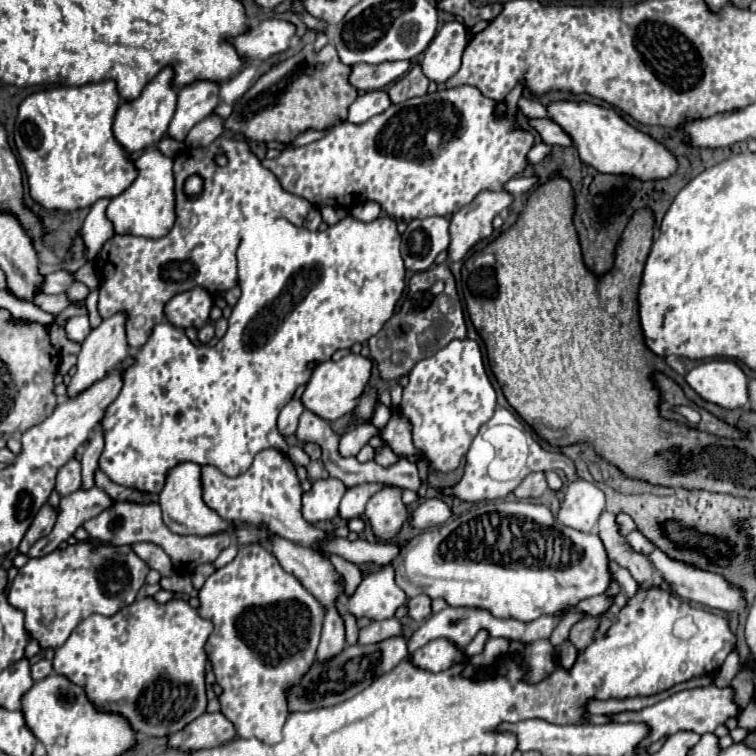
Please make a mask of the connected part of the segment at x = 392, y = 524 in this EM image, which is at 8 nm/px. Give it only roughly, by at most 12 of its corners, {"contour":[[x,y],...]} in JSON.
{"contour":[[386,485],[366,503],[372,533],[392,541],[410,521],[404,489]]}

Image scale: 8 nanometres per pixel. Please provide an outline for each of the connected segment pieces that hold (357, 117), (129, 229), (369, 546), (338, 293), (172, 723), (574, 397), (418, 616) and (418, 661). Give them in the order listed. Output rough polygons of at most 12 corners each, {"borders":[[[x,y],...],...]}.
{"borders":[[[384,89],[360,95],[348,109],[350,123],[364,123],[392,105]],[[150,147],[110,199],[118,235],[164,237],[176,221],[172,159]],[[332,537],[332,553],[356,565],[388,565],[396,543]],[[396,221],[244,233],[216,347],[162,321],[100,469],[242,475],[406,287]],[[138,597],[84,619],[54,671],[134,731],[206,711],[212,621]],[[566,179],[464,263],[492,373],[550,445],[730,491],[658,417],[652,211],[582,263]],[[430,597],[408,599],[408,615],[414,621],[430,617]],[[434,639],[410,655],[426,671],[444,671],[462,651]]]}

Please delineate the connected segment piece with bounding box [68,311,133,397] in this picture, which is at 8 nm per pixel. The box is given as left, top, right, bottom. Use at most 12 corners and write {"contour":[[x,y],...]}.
{"contour":[[128,313],[104,319],[84,339],[68,397],[116,365],[132,365]]}

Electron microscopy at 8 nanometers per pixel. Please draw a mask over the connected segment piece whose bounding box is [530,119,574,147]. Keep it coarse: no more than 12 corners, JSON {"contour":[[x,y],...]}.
{"contour":[[530,119],[544,143],[574,147],[572,137],[550,119]]}

